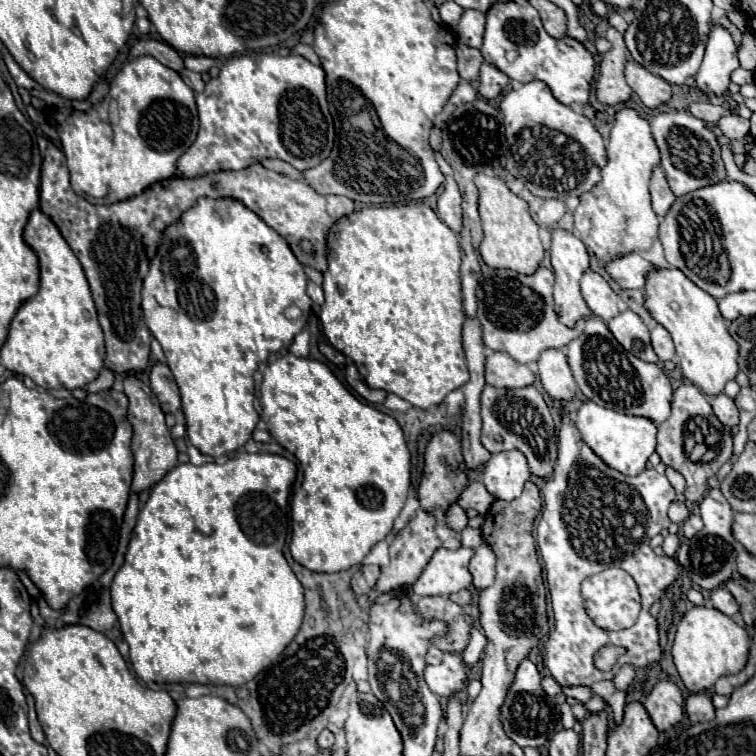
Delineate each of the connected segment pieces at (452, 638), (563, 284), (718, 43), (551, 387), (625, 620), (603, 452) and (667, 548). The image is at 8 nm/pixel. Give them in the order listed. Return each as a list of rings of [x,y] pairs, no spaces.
[[[427,596],[427,598],[421,598],[415,604],[415,608],[417,608],[417,614],[427,614],[427,618],[447,624],[447,634],[435,636],[431,640],[433,646],[437,646],[443,652],[453,652],[453,654],[463,652],[469,640],[471,616],[459,604],[443,596]]]
[[[551,230],[551,246],[549,246],[549,254],[551,254],[551,264],[553,264],[553,272],[555,272],[555,286],[553,286],[553,296],[555,296],[555,312],[559,316],[559,320],[567,326],[575,326],[581,322],[581,316],[589,314],[589,306],[581,296],[581,288],[579,288],[579,280],[583,276],[583,272],[589,268],[589,254],[585,244],[567,230]]]
[[[711,22],[711,32],[705,48],[705,56],[701,68],[695,76],[697,88],[705,90],[707,94],[723,96],[731,84],[731,72],[739,68],[737,60],[737,46],[727,28],[717,22]]]
[[[545,350],[539,356],[539,378],[551,400],[569,402],[575,396],[577,382],[561,350]]]
[[[607,568],[595,576],[589,576],[583,582],[583,600],[585,600],[585,610],[587,616],[599,626],[601,630],[625,630],[637,622],[641,602],[639,602],[639,592],[633,582],[633,578],[619,568]]]
[[[585,402],[573,420],[575,428],[579,430],[583,442],[613,470],[627,474],[627,476],[637,476],[649,456],[655,452],[655,436],[657,436],[657,426],[651,420],[639,418],[639,416],[625,416],[615,410],[597,406],[593,402]]]
[[[667,534],[667,536],[663,538],[663,542],[661,542],[661,548],[663,548],[663,552],[665,552],[667,556],[675,556],[679,544],[681,544],[681,536],[679,536],[679,534]]]

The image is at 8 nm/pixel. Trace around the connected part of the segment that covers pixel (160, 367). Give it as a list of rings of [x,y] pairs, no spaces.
[[[155,364],[151,368],[151,390],[153,394],[159,398],[161,410],[167,414],[175,414],[177,410],[181,410],[181,396],[179,396],[179,388],[175,384],[175,378],[169,370],[167,364]]]

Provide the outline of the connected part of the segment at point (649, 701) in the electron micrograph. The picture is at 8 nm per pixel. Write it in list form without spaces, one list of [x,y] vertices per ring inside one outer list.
[[[661,680],[651,688],[643,706],[657,730],[669,730],[671,726],[681,722],[685,700],[675,682]]]

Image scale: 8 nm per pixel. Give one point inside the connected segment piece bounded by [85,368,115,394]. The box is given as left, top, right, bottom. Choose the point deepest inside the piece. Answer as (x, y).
(104, 381)

